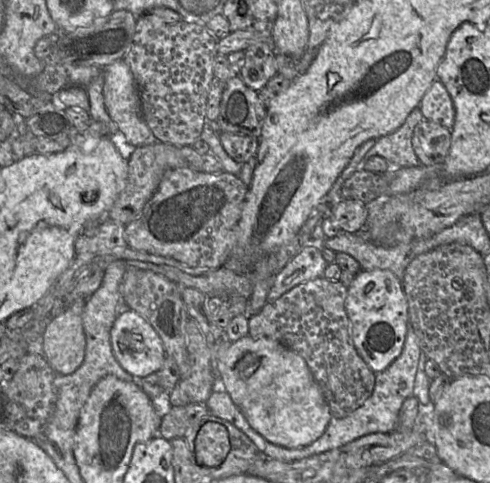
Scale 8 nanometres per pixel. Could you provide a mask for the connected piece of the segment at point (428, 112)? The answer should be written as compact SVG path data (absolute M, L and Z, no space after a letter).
M436 78L422 98L419 108L424 119L435 122L451 131L455 120L455 108L444 84Z

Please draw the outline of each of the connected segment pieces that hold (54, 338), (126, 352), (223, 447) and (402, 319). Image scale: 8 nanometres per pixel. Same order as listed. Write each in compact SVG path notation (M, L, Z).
M63 310L47 321L43 354L56 374L69 375L83 363L86 336L80 314Z
M132 309L120 311L111 329L111 346L120 366L134 378L156 373L163 365L166 352L161 338L153 327Z
M207 422L195 440L195 458L205 467L220 466L230 451L229 433L220 423Z
M361 270L348 287L346 312L358 354L375 373L398 358L408 330L408 301L402 281L390 270Z

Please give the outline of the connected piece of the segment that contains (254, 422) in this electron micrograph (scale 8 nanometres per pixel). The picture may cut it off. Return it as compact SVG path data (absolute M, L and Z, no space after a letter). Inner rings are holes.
M247 335L231 343L220 356L219 378L250 426L271 443L304 447L317 440L332 417L320 385L304 358L271 338Z

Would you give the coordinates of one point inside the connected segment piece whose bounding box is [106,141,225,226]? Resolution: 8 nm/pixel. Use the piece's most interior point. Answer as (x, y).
(148, 163)

